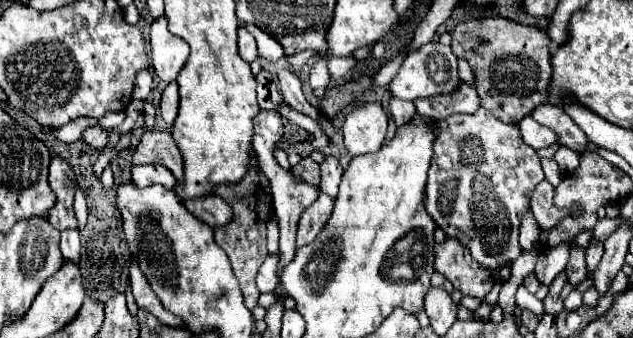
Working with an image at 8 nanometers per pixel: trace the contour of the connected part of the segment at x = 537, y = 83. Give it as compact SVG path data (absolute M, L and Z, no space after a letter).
M503 17L469 19L451 31L451 49L455 57L465 59L475 73L475 89L481 97L481 107L503 123L517 125L537 105L549 101L551 55L545 31L525 27Z

